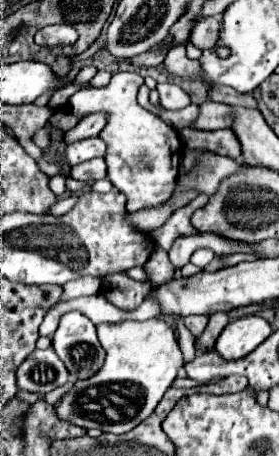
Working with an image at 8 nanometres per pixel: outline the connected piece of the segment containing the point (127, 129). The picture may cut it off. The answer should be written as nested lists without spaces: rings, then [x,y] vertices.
[[[117,72],[109,86],[79,90],[67,102],[71,114],[77,118],[85,118],[93,112],[103,112],[107,116],[107,124],[99,134],[99,138],[107,144],[107,178],[127,196],[127,212],[157,206],[171,198],[177,184],[179,154],[183,152],[177,130],[137,104],[137,88],[141,84],[143,78],[139,74]]]

